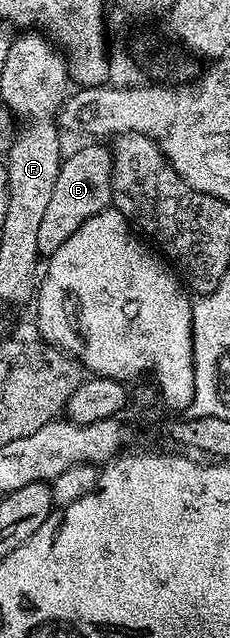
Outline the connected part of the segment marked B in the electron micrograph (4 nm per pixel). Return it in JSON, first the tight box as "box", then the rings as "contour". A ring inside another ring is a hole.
{"box":[36,148,112,255],"contour":[[[109,148],[94,149],[91,153],[74,153],[62,162],[62,170],[56,175],[56,187],[52,187],[52,200],[44,210],[44,220],[36,243],[38,252],[51,255],[62,243],[90,217],[107,208],[112,201],[110,170],[112,153]]]}

